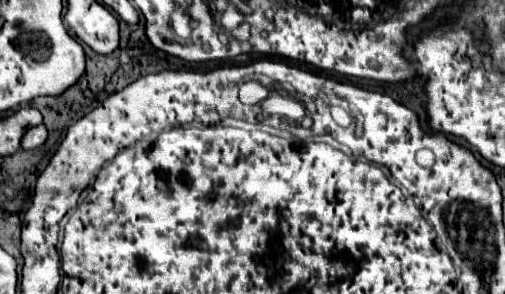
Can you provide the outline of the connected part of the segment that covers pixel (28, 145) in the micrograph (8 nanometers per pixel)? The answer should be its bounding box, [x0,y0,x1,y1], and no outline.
[22,124,48,150]

